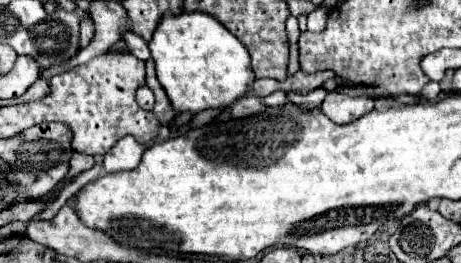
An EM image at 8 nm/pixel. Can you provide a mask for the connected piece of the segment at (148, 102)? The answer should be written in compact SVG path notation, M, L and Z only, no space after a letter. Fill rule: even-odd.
M140 86L136 92L136 102L144 110L152 110L154 106L154 94L148 86Z

